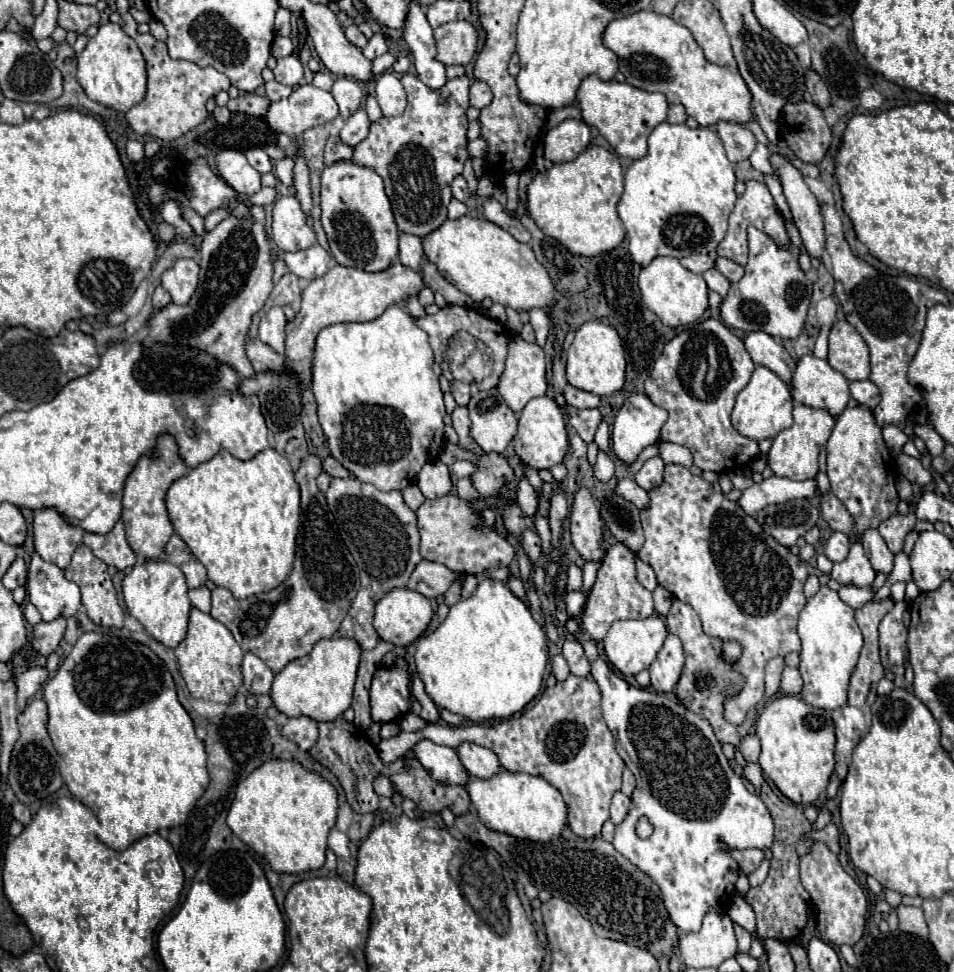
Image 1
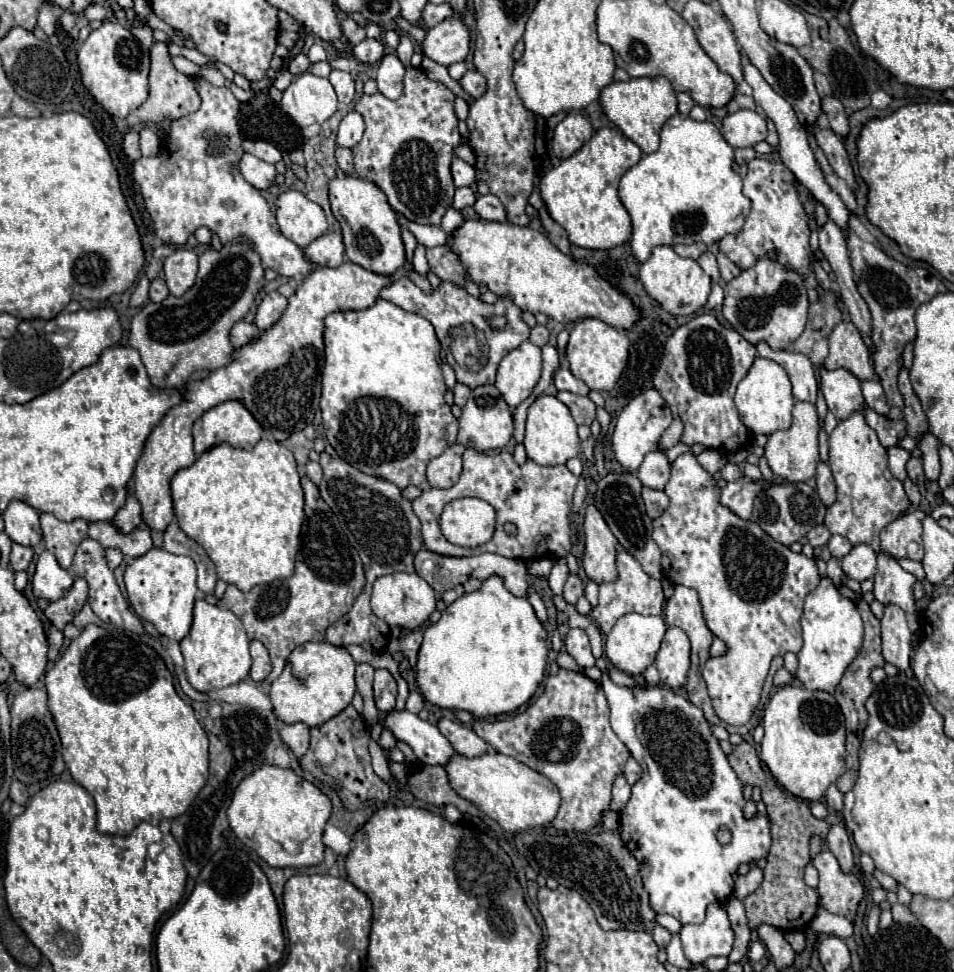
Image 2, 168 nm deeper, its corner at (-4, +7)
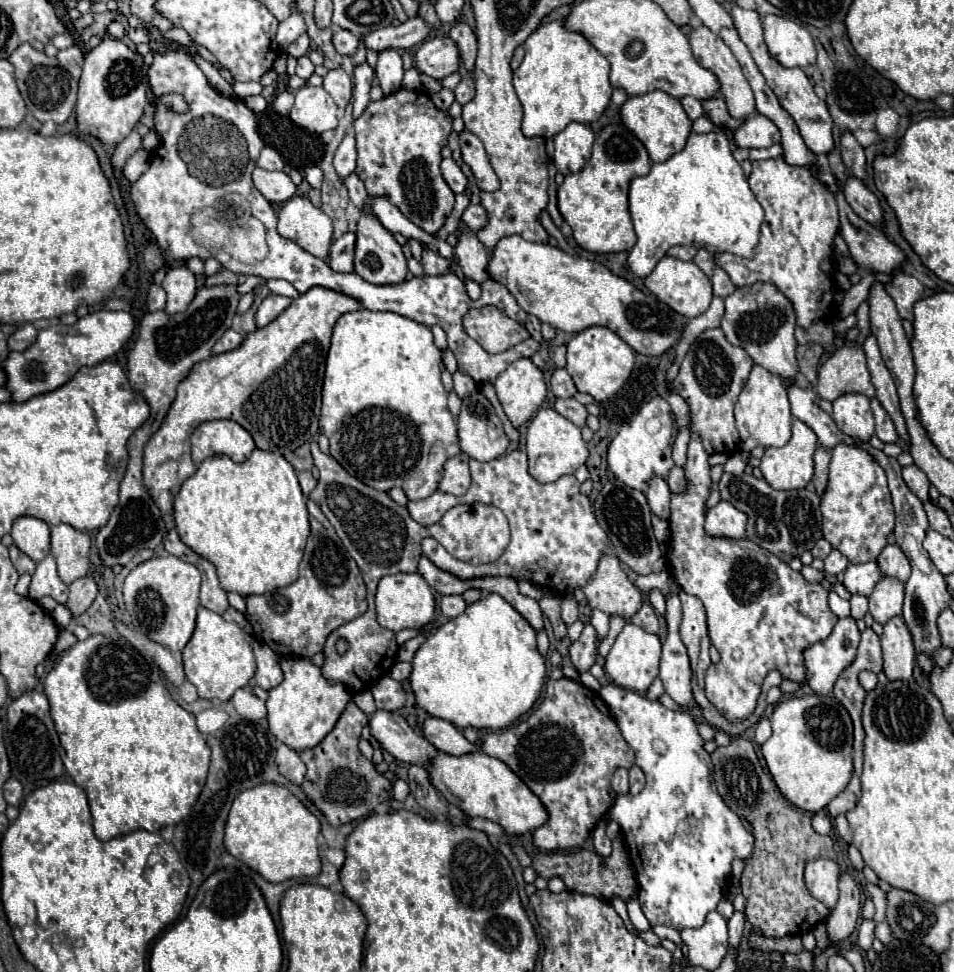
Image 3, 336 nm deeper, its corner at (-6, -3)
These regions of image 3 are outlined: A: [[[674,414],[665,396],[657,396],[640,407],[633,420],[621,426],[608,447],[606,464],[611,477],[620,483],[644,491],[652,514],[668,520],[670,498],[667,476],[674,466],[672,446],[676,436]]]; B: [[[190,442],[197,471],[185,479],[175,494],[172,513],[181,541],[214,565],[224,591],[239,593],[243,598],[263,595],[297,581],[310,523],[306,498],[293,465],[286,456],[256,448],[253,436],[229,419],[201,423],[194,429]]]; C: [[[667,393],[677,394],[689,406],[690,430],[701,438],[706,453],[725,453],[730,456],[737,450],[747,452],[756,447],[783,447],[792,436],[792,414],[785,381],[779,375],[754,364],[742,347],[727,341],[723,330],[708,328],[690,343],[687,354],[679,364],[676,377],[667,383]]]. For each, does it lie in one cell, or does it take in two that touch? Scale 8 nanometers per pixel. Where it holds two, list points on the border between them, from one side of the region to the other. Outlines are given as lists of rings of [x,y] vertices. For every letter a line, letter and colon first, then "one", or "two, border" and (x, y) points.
A: two, border (666, 480), (662, 476), (655, 474), (648, 481), (644, 491)
B: two, border (255, 447), (242, 462), (235, 462), (226, 454), (215, 454), (208, 456), (198, 466)
C: two, border (754, 364), (750, 368), (746, 381), (733, 406), (740, 449)

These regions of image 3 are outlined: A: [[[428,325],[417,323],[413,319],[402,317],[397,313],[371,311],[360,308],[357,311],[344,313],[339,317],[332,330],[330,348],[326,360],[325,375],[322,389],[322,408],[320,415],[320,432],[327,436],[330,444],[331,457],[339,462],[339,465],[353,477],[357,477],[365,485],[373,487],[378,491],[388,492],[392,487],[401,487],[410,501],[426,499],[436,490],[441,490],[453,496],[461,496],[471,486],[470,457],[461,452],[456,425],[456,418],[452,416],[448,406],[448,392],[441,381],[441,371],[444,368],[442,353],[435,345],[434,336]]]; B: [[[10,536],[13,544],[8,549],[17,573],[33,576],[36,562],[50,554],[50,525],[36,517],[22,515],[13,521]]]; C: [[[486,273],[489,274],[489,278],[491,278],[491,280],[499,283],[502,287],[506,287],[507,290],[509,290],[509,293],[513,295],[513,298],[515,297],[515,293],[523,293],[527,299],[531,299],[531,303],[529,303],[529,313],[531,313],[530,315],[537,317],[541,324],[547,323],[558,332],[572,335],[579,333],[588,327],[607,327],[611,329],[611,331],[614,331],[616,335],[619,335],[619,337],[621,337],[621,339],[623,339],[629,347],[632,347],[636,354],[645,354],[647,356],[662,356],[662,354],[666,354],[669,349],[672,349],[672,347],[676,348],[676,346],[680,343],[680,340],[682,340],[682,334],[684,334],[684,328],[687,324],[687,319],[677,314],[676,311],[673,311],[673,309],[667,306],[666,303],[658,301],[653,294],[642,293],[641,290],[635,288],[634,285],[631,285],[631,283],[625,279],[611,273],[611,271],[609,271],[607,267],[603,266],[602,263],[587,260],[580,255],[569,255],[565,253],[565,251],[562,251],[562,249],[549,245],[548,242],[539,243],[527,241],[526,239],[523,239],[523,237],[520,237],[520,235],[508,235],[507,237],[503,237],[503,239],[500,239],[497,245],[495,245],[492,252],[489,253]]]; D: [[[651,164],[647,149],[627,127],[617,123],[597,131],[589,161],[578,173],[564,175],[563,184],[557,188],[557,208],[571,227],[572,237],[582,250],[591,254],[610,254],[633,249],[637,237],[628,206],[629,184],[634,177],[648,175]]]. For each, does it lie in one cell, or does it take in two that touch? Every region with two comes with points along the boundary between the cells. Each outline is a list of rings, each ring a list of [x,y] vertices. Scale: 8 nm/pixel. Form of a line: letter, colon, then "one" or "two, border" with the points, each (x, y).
A: two, border (461, 453), (450, 458), (442, 466), (442, 473), (437, 483), (438, 489)
B: two, border (13, 544), (25, 553), (36, 561)
C: one
D: one

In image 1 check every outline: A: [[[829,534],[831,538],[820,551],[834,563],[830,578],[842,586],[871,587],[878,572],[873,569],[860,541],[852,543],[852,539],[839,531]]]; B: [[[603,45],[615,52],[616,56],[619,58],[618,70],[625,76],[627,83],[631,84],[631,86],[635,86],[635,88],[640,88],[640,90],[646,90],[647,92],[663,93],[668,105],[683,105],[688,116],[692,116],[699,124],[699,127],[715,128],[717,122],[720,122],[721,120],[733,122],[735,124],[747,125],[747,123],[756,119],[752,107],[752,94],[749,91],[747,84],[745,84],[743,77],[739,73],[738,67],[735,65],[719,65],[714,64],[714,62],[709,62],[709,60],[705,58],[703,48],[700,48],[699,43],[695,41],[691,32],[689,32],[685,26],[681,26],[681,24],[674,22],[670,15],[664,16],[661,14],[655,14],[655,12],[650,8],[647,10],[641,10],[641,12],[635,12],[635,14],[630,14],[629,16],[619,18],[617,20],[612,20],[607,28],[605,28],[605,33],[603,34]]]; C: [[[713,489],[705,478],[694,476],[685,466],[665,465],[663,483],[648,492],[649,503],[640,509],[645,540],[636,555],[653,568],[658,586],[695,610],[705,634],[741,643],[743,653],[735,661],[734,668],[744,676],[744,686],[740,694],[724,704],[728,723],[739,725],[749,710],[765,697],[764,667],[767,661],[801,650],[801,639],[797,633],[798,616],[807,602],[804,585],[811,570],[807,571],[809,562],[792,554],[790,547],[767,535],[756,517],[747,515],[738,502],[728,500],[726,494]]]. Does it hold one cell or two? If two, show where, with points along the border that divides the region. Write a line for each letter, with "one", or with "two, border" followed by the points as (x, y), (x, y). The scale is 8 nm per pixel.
A: two, border (852, 543), (846, 556), (841, 561), (834, 563)
B: one
C: one

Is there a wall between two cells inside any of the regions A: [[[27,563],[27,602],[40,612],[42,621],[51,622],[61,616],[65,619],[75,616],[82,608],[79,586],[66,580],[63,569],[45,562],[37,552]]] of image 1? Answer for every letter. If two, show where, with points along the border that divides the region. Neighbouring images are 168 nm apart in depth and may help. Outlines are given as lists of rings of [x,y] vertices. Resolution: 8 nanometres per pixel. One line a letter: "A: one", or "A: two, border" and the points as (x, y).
A: one

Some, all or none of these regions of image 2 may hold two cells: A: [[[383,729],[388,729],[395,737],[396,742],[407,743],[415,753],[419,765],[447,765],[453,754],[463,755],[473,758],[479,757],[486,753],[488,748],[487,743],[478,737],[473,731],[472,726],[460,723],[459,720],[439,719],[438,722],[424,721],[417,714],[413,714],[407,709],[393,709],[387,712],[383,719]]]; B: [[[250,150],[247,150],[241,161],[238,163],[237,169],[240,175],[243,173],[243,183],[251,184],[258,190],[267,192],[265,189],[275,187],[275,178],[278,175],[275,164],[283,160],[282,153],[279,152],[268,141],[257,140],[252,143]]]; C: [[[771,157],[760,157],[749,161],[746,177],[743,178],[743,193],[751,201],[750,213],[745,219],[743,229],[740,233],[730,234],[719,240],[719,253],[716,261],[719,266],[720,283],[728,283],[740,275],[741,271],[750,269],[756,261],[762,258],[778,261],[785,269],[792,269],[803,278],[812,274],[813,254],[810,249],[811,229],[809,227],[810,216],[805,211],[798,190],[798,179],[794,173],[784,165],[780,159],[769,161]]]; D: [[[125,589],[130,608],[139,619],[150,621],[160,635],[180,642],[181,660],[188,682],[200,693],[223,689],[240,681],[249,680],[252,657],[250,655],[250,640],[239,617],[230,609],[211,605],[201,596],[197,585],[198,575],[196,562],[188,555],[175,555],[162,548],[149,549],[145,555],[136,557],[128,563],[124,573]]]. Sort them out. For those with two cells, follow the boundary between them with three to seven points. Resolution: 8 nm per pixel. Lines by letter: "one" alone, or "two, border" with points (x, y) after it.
A: two, border (435, 723), (435, 726), (456, 753)
B: two, border (250, 150), (257, 157), (274, 164)
C: two, border (719, 252), (724, 253), (741, 270)
D: two, border (201, 596), (194, 601), (192, 620), (188, 633), (179, 641)

